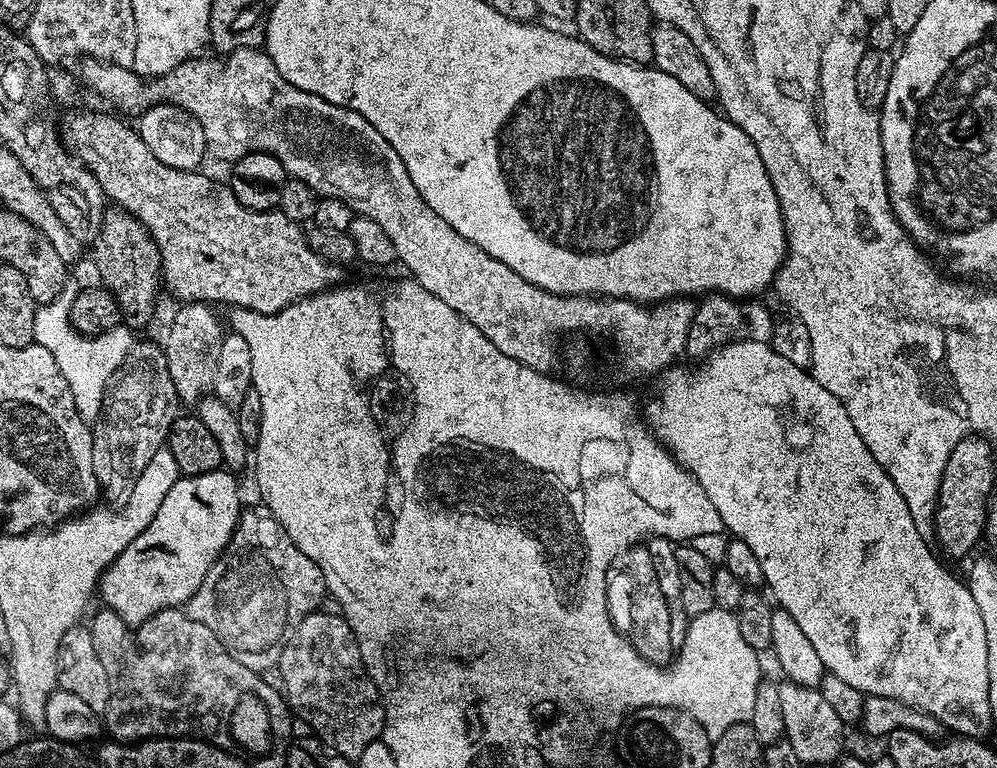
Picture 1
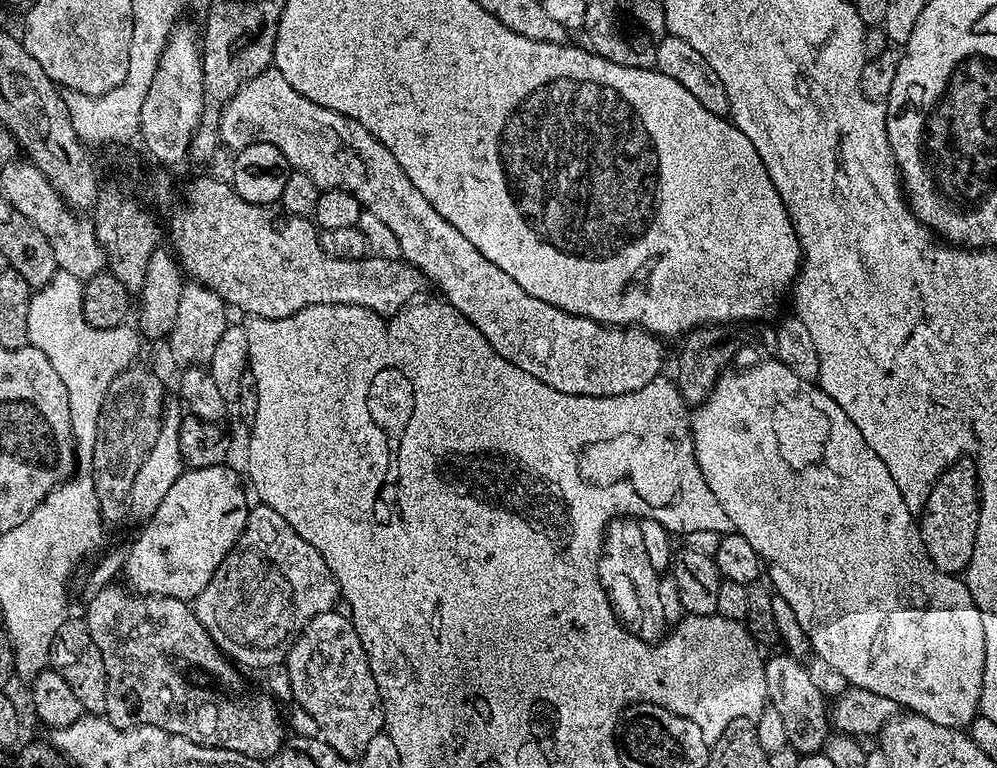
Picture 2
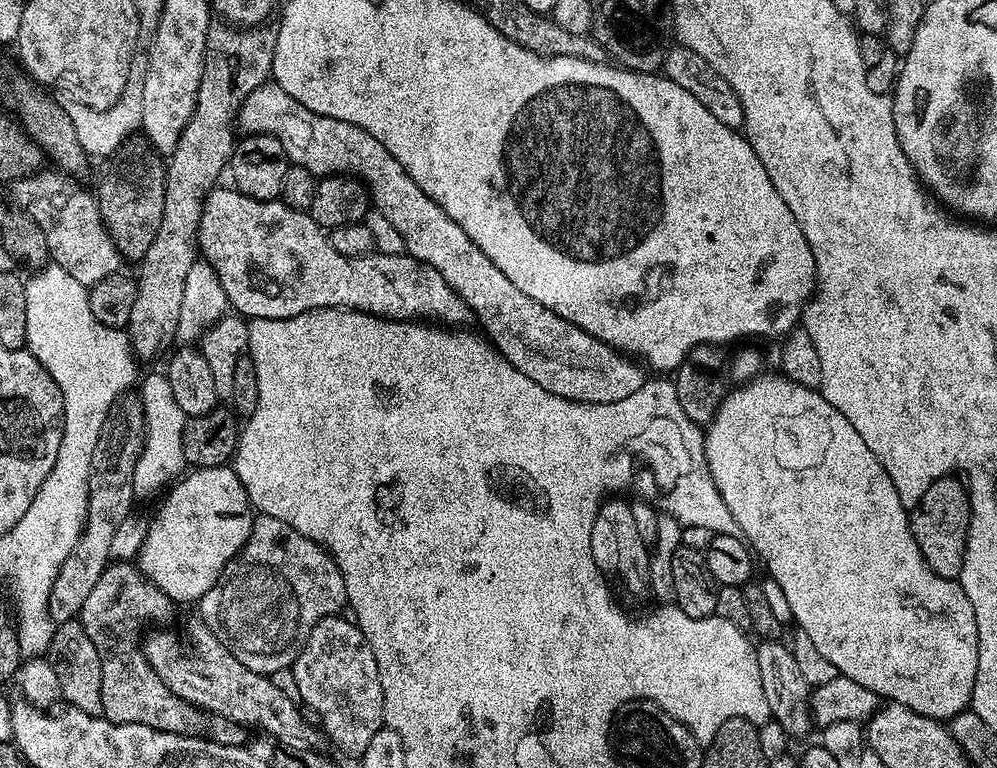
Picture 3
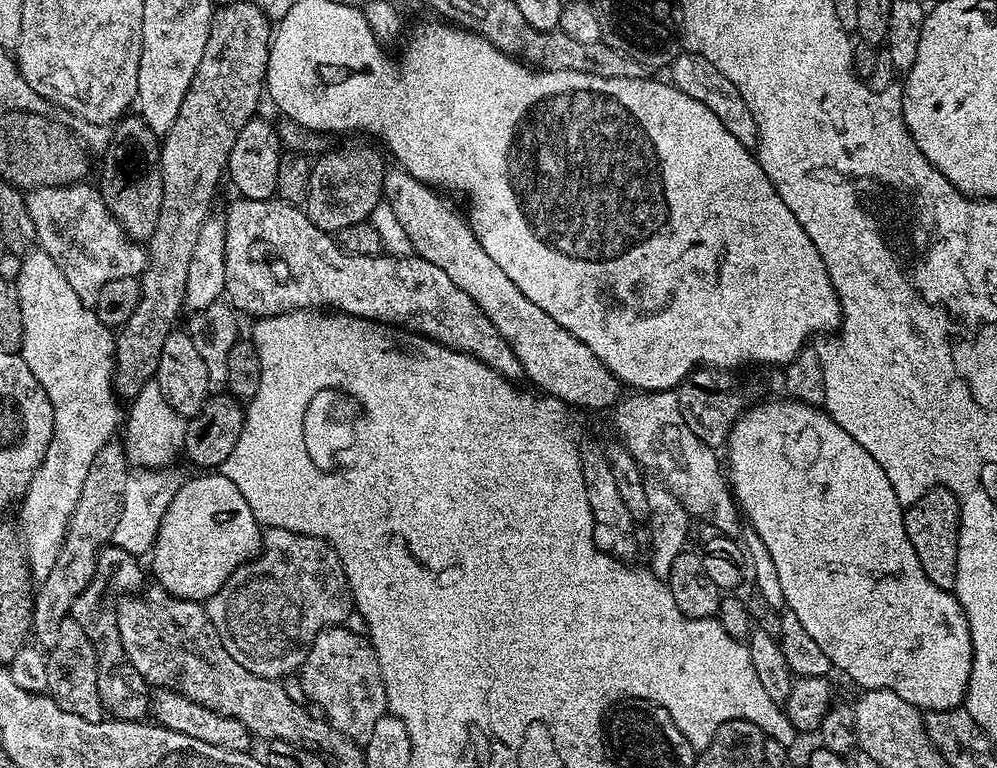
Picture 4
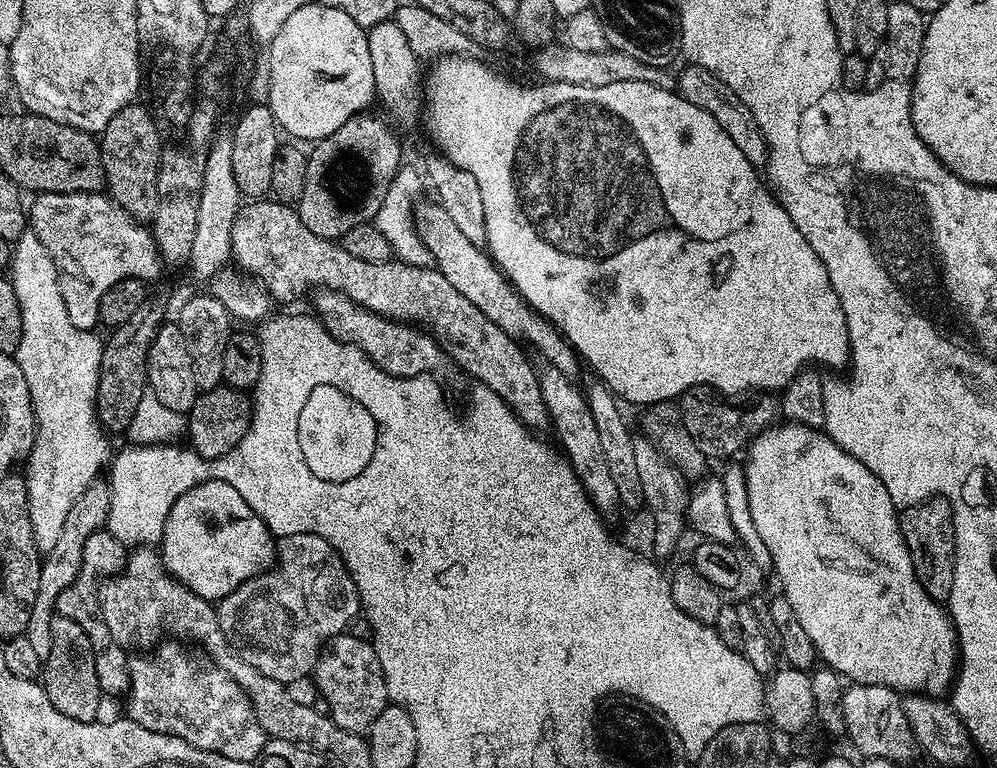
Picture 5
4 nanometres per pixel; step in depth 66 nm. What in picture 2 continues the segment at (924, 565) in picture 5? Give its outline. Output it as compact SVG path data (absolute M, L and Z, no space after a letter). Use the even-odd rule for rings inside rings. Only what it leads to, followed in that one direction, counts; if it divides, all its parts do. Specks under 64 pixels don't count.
M961 458L954 464L948 465L944 473L934 482L930 494L924 503L924 509L918 513L918 523L922 542L926 546L926 554L938 566L938 570L953 574L963 573L963 568L972 560L976 552L976 531L981 531L980 518L980 477L976 475L976 466L971 459Z

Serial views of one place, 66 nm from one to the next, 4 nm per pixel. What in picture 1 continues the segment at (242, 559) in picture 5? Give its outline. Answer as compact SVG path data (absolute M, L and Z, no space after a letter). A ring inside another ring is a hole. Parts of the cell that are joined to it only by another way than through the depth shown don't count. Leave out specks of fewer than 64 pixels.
M217 470L198 474L197 476L181 475L174 486L170 486L170 494L162 501L158 514L154 514L154 522L118 554L103 572L98 581L98 596L104 599L105 609L117 612L129 626L139 626L149 620L155 612L163 608L174 608L183 605L194 590L201 585L201 580L210 570L210 566L218 559L242 511L240 492L236 489L236 480L228 470Z

